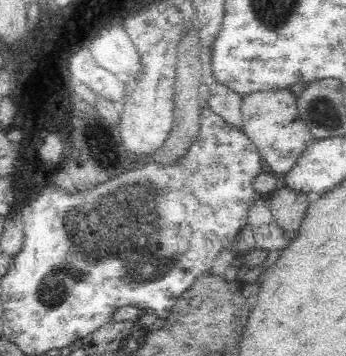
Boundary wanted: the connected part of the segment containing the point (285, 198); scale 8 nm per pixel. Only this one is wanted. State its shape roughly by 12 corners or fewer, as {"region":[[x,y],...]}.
{"region":[[290,187],[266,196],[274,221],[295,237],[313,197]]}

